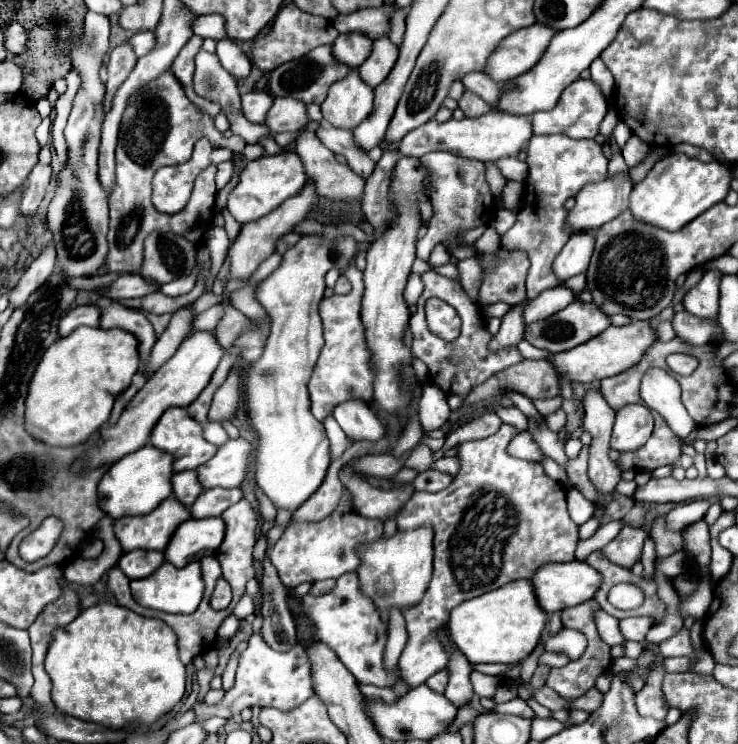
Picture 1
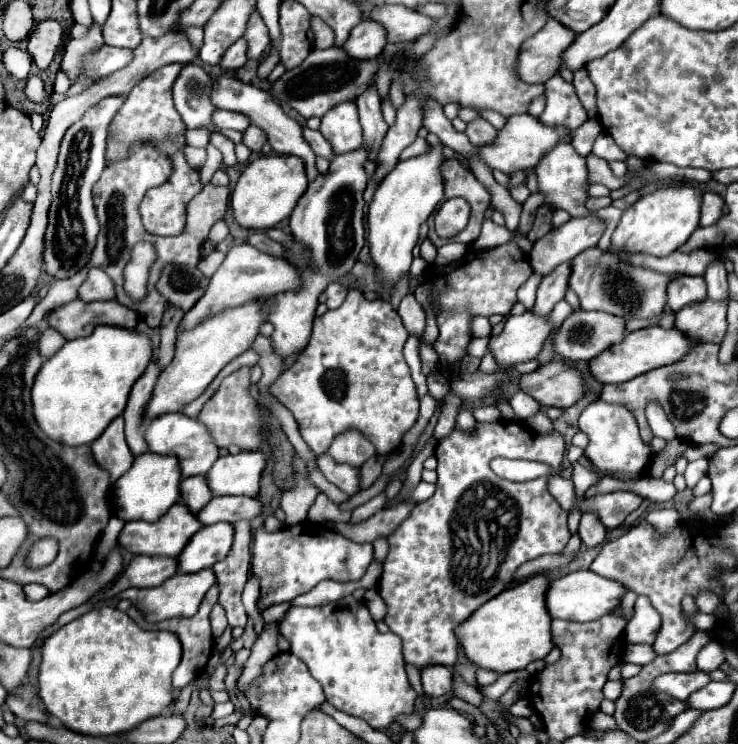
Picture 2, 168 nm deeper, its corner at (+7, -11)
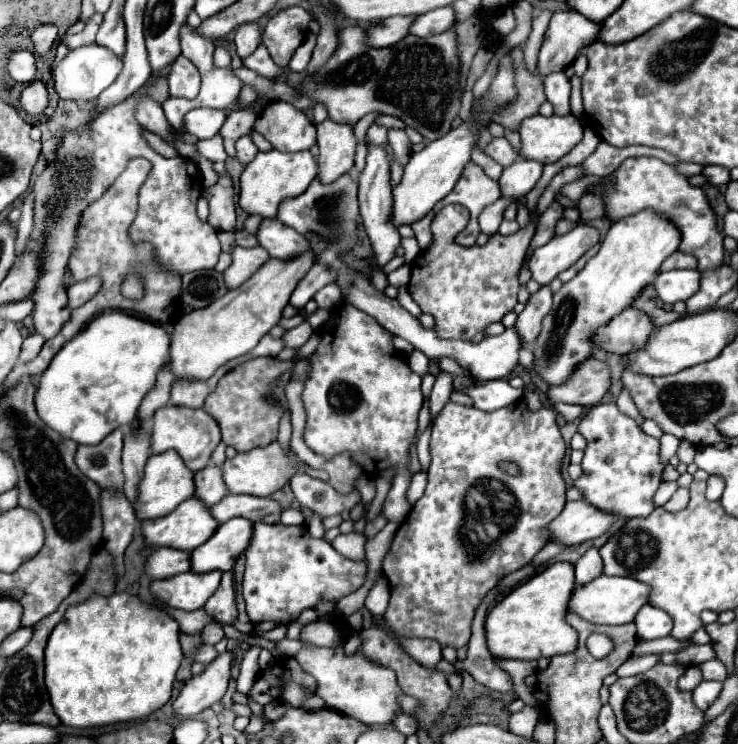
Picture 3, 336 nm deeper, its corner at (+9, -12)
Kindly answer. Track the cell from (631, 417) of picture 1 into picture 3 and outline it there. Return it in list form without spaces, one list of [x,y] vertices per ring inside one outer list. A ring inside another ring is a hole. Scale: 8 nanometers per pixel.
[[[596,404],[580,420],[578,432],[588,440],[582,460],[582,476],[574,480],[588,504],[602,512],[648,516],[654,510],[654,492],[662,482],[664,464],[660,462],[660,442],[646,436],[636,420],[624,416],[616,404]]]

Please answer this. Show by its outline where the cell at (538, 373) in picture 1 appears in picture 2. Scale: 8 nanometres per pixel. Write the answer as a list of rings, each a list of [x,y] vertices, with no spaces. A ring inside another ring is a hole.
[[[550,361],[532,373],[520,375],[518,387],[534,397],[542,407],[560,409],[568,409],[584,393],[580,375],[564,361]]]

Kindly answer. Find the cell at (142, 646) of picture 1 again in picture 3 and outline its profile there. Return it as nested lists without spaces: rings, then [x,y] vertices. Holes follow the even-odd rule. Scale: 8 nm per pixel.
[[[114,592],[110,596],[90,596],[88,600],[74,604],[66,610],[64,618],[56,624],[54,632],[50,634],[48,646],[46,646],[46,688],[50,692],[50,700],[54,704],[54,712],[58,714],[58,718],[66,724],[66,726],[74,726],[74,728],[92,728],[92,726],[104,726],[104,724],[116,724],[116,722],[132,722],[132,720],[140,720],[150,716],[152,712],[156,712],[158,708],[162,708],[170,696],[172,696],[172,684],[176,678],[176,670],[180,668],[182,662],[182,646],[180,646],[180,628],[178,622],[166,614],[164,610],[150,606],[146,602],[142,602],[138,596],[132,596],[128,592]]]

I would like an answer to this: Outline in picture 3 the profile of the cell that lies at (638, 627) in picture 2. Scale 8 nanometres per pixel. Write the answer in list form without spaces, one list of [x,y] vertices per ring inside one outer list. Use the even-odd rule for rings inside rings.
[[[646,604],[646,608],[642,608],[642,612],[638,612],[634,622],[638,628],[638,636],[644,640],[664,638],[672,630],[672,616],[668,612],[664,612],[662,608],[654,608],[650,604]]]

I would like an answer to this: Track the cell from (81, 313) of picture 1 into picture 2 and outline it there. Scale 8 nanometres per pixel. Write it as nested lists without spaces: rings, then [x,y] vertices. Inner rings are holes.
[[[48,327],[46,331],[42,331],[42,335],[40,335],[40,353],[42,353],[42,357],[44,359],[52,357],[64,345],[64,341],[66,341],[64,335],[58,333],[52,327]]]

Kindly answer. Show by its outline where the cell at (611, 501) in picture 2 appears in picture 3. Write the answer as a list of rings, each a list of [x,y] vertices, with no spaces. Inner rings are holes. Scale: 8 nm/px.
[[[584,500],[566,502],[558,518],[548,524],[548,540],[564,546],[582,544],[586,540],[602,536],[614,520],[616,516],[606,516],[606,512],[598,512],[598,508],[586,504]]]

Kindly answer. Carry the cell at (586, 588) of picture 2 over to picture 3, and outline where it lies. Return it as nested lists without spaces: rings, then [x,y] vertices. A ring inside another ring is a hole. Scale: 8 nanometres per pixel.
[[[600,576],[594,584],[586,584],[586,588],[576,588],[570,600],[570,612],[576,612],[584,620],[594,624],[628,624],[634,622],[638,610],[648,604],[650,586],[638,582],[634,578],[618,578],[618,576]]]

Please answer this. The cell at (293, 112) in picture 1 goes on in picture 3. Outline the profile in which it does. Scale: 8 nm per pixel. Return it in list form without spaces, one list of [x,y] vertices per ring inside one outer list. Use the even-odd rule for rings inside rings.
[[[242,136],[238,142],[236,142],[236,158],[246,166],[248,162],[254,160],[254,156],[258,154],[258,148],[254,146],[254,142],[250,140],[250,136]]]

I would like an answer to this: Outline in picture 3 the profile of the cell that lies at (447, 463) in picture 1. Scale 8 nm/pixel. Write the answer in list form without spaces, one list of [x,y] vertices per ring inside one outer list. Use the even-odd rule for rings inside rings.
[[[354,306],[338,308],[320,330],[320,338],[318,350],[310,356],[312,372],[302,392],[308,414],[306,446],[326,460],[348,452],[370,476],[394,468],[382,516],[402,524],[412,508],[406,500],[406,490],[412,478],[408,470],[410,446],[416,440],[418,412],[424,402],[420,376],[410,370],[402,354],[392,346],[392,334]]]

